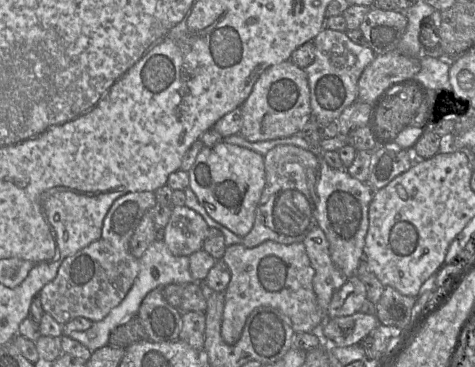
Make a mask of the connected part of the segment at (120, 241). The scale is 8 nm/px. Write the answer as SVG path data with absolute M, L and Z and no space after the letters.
M152 191L128 192L118 197L106 213L100 236L65 258L56 277L38 293L44 311L59 324L84 317L93 322L104 319L124 299L139 273L139 260L130 250L130 239L142 216L155 206Z

